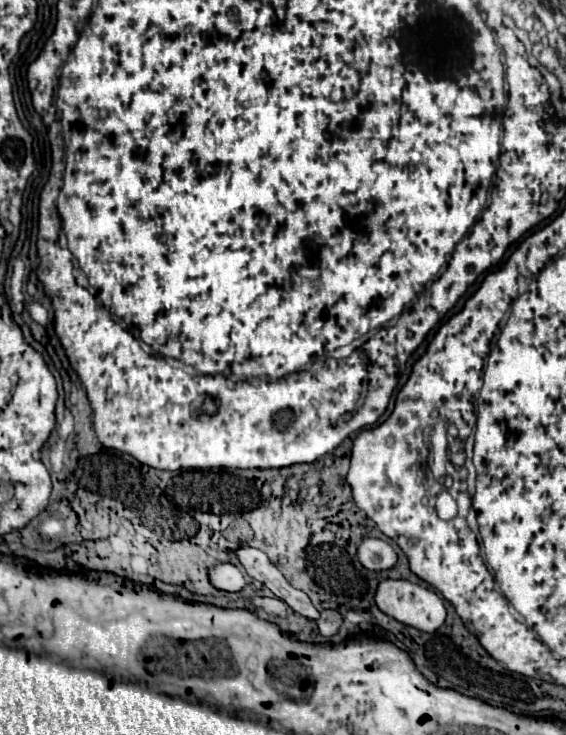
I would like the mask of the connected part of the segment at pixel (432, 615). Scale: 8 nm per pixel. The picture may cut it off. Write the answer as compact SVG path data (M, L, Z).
M404 579L382 581L376 605L396 621L426 633L436 631L446 621L444 601L432 589Z

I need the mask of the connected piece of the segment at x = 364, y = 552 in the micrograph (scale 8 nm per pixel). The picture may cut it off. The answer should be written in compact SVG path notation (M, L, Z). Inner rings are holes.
M364 539L358 547L358 561L370 571L392 569L398 561L396 551L382 539Z

